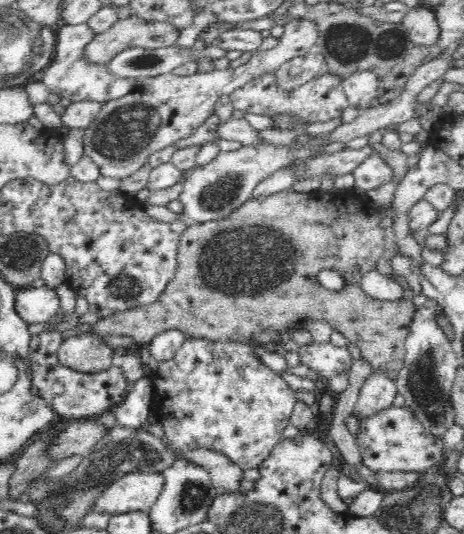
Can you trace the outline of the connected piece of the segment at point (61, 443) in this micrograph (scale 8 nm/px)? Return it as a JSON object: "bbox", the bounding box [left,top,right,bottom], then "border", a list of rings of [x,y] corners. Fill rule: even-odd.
{"bbox":[49,418,117,458],"border":[[[99,418],[71,420],[49,448],[49,454],[53,458],[68,458],[89,452],[105,436],[110,437],[111,430],[116,425],[117,421],[108,427],[100,423]]]}

